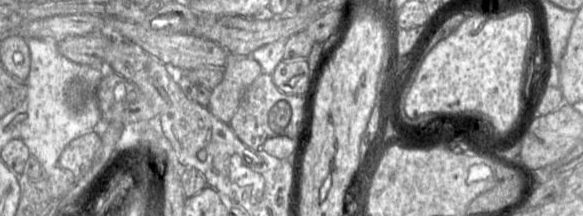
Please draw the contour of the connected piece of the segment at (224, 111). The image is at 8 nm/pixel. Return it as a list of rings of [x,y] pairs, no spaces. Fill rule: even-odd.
[[[250,56],[230,57],[222,81],[211,90],[208,109],[220,121],[230,123],[245,90],[262,74],[260,64]]]

